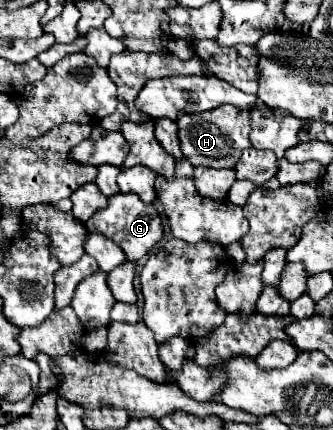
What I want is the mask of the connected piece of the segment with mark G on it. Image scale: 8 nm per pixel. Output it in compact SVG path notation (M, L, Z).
M118 193L112 195L108 199L108 207L102 211L96 211L88 221L86 221L86 229L92 233L102 233L108 239L116 241L122 251L126 253L126 257L130 261L138 261L144 255L150 253L150 249L162 239L164 235L164 227L162 227L162 217L158 213L158 209L150 203L142 203L142 199L136 193Z

